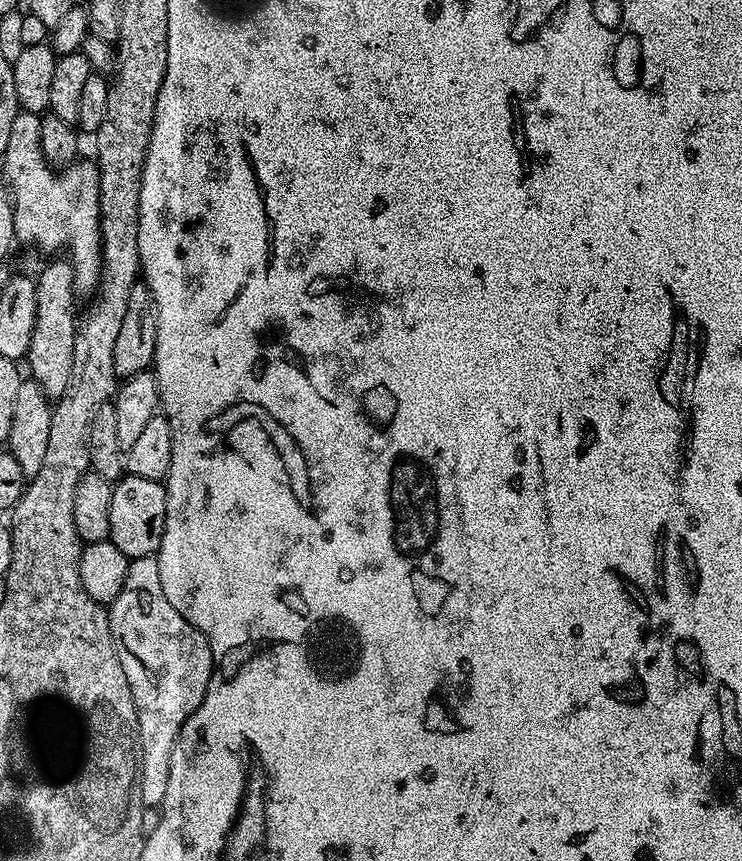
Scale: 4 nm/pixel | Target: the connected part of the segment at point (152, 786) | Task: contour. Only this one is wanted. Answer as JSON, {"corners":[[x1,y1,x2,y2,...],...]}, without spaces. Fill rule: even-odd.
{"corners":[[147,556,131,561,128,566,128,577,124,583,122,594,107,605,110,618,110,630,118,650,118,658,122,662,122,670,126,674,126,682,130,682,130,690,134,694,134,706,138,710,138,726,140,727,140,785,142,786,142,802,149,808,159,809,166,798,166,786,170,783,170,754,174,754,174,746,186,718,202,706,208,684,212,681,212,651,210,642,194,627,174,606,170,606,170,598,162,591,162,570,158,570,156,556]]}

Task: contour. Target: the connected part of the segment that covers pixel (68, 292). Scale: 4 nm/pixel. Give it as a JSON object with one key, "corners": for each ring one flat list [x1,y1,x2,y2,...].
{"corners":[[52,258,48,265,41,270,36,282,36,313,34,314,34,334,30,338,30,350,26,357,26,368,30,371,31,379,42,386,42,390,49,398,58,398,66,390,66,382,70,382,70,366,74,362,74,342,78,331,78,308,76,299,78,293,74,286,74,270,71,263,64,258]]}

